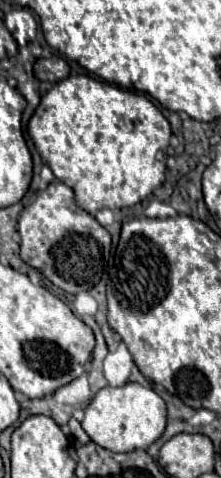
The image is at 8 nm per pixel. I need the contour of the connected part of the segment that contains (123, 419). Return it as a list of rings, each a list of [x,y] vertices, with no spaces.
[[[126,382],[120,388],[106,386],[98,390],[94,400],[86,406],[86,414],[82,420],[84,432],[98,446],[112,452],[132,452],[136,448],[148,448],[156,442],[166,428],[166,404],[152,390],[138,382]]]

